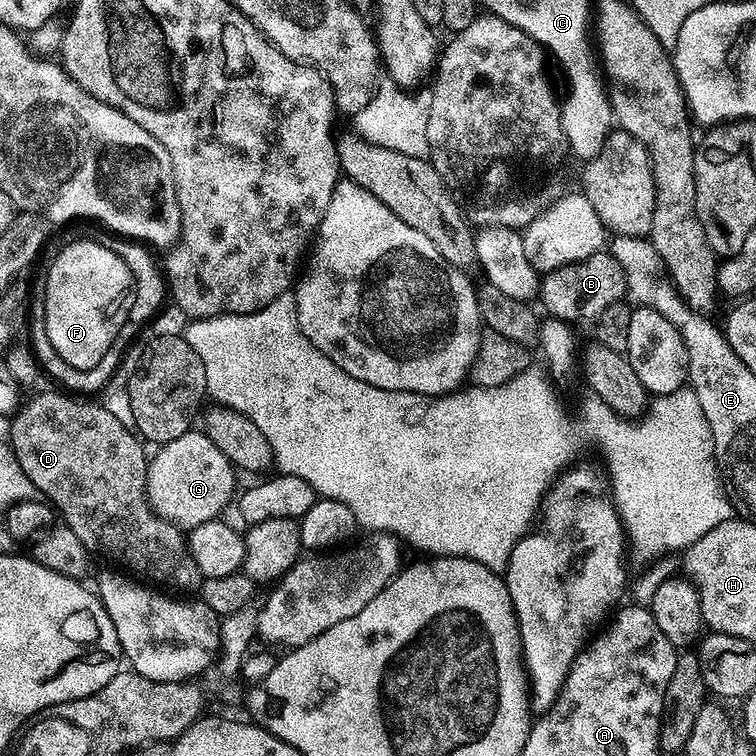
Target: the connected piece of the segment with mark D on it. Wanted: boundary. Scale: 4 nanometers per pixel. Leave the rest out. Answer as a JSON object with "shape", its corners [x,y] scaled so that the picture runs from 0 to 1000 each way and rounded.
{"shape":[[[79,516],[74,517],[77,519],[54,517],[52,521],[48,521],[54,521],[54,524],[45,525],[33,540],[30,536],[30,538],[15,552],[11,579],[16,590],[16,599],[21,603],[24,616],[32,624],[33,636],[36,636],[41,644],[44,640],[44,643],[60,656],[54,657],[73,673],[82,692],[93,701],[98,701],[98,706],[103,706],[103,717],[108,717],[108,722],[118,731],[128,730],[132,735],[144,735],[146,739],[155,741],[159,746],[165,746],[165,749],[171,751],[171,754],[168,753],[171,758],[181,757],[181,759],[175,759],[189,765],[192,769],[200,770],[202,774],[216,775],[218,779],[250,778],[254,786],[263,784],[265,775],[270,771],[272,765],[250,731],[245,705],[234,698],[226,688],[208,680],[196,660],[196,610],[198,603],[197,599],[190,599],[189,590],[192,591],[192,589],[188,586],[187,578],[181,575],[176,567],[161,563],[161,558],[156,558],[156,553],[151,553],[151,548],[146,548],[146,542],[140,542],[136,533],[127,532],[127,534],[115,534],[115,532],[118,532],[115,528],[102,526],[99,522],[86,521]]]}

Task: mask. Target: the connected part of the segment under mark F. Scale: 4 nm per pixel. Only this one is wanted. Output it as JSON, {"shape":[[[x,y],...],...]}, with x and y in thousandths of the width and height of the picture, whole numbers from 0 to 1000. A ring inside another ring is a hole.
{"shape":[[[127,316],[101,317],[90,323],[69,344],[58,370],[61,442],[77,468],[114,491],[130,484],[147,455],[160,448],[164,429],[171,427],[172,405],[177,405],[180,380],[172,352]]]}

